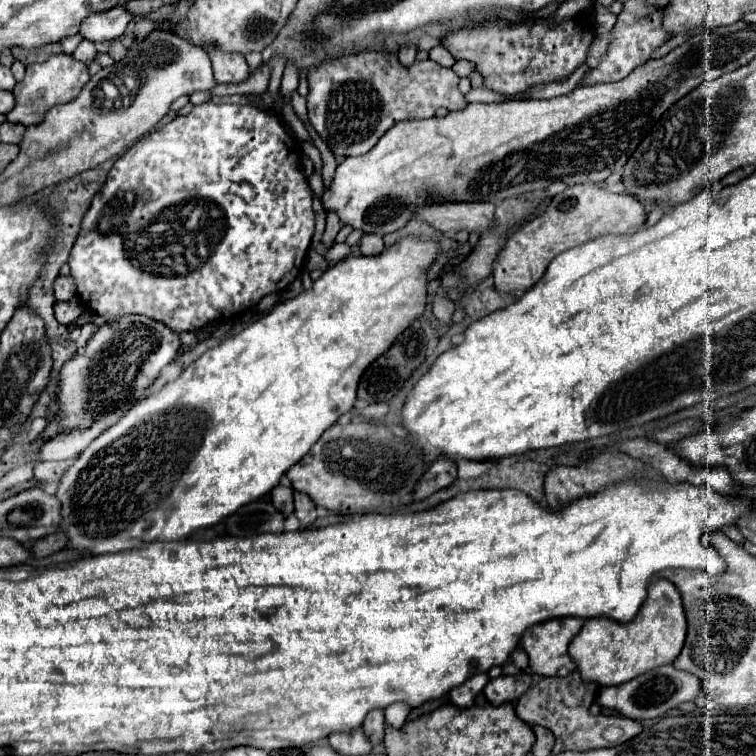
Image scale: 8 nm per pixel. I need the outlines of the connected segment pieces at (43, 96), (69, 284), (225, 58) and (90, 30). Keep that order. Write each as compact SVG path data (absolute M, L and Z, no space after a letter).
M52 55L46 63L34 63L26 67L26 77L14 87L14 97L16 97L16 107L6 115L10 123L22 123L22 125L38 125L44 119L44 113L52 109L54 105L68 103L78 97L80 89L88 83L88 67L72 55Z
M58 275L54 285L54 297L56 301L70 301L74 295L76 295L76 283L72 277L64 277L64 275Z
M212 47L206 51L210 55L214 77L218 83L242 83L250 77L250 67L246 65L244 57L238 53L222 53L220 49Z
M118 5L116 9L108 9L100 15L86 17L80 25L80 35L94 43L114 41L126 31L126 25L132 19L134 19L134 15L130 11L126 11L122 5Z

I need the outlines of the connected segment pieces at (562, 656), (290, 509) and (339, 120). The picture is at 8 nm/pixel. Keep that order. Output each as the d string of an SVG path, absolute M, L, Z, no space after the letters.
M560 617L532 625L524 631L520 645L530 657L530 669L538 675L564 677L576 669L576 663L568 655L568 645L582 629L584 619Z
M274 487L272 489L272 503L276 505L276 509L280 509L280 513L284 513L286 517L294 513L294 499L292 499L292 489L290 487Z
M360 51L352 55L344 55L340 59L326 59L320 65L310 67L308 71L308 117L316 133L322 137L322 141L330 147L330 151L336 157L348 157L348 155L364 155L368 153L378 139L398 121L404 119L428 119L434 117L436 109L446 107L450 111L460 111L468 103L464 95L458 89L458 75L452 69L440 67L434 61L422 61L412 63L410 67L402 67L398 63L396 53L386 51Z

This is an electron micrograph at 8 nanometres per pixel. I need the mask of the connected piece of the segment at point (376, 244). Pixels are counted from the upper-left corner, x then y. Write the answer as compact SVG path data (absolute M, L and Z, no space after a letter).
M364 233L362 239L360 239L360 243L358 243L358 247L360 247L362 255L378 255L384 249L384 241L382 241L380 235Z

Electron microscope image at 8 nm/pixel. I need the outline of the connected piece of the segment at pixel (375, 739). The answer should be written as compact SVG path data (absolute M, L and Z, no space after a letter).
M374 709L372 713L368 713L362 727L364 727L364 733L370 739L370 743L382 743L382 739L384 739L384 711Z

